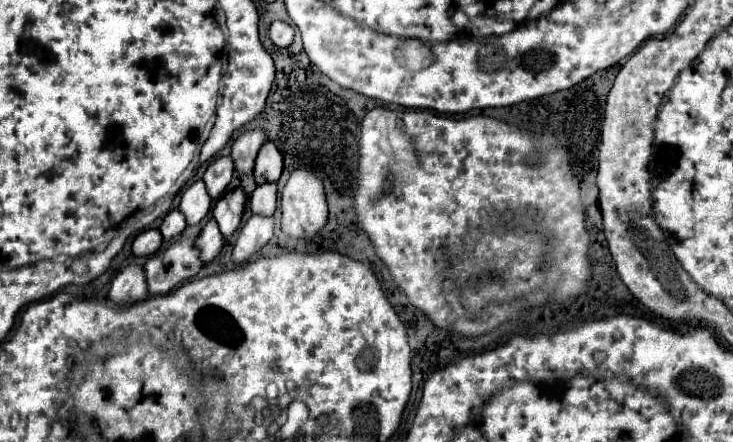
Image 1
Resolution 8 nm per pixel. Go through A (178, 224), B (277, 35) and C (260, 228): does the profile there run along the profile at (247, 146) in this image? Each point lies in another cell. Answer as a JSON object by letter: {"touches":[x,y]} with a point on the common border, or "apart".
{"A":"apart","B":"apart","C":"apart"}

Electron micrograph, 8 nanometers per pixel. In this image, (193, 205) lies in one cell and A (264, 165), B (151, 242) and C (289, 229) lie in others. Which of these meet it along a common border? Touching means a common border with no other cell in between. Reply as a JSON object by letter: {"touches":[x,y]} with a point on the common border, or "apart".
{"A":"apart","B":"apart","C":"apart"}

